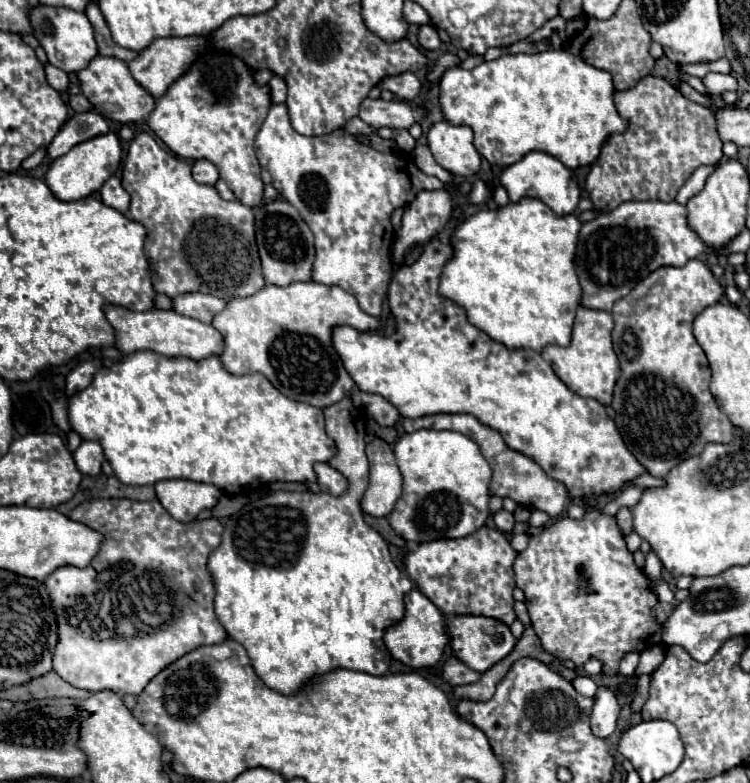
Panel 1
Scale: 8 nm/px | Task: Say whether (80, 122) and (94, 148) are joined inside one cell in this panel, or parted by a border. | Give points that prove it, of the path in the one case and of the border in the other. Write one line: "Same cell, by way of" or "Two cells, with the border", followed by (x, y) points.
Two cells, with the border (48, 161), (62, 157), (79, 143), (84, 143), (93, 137), (99, 137), (99, 135), (110, 132)

